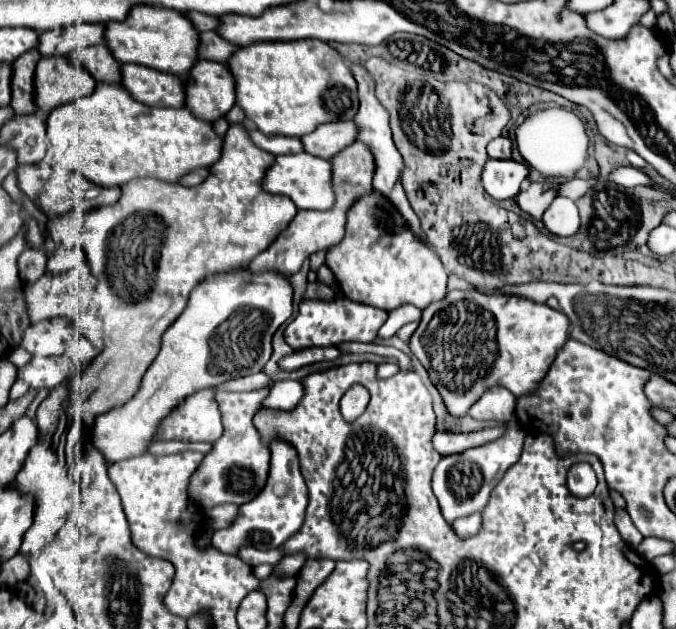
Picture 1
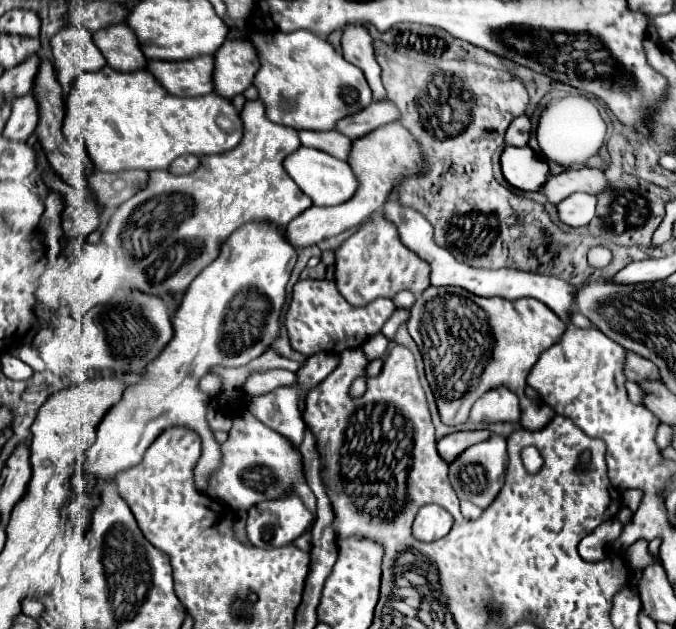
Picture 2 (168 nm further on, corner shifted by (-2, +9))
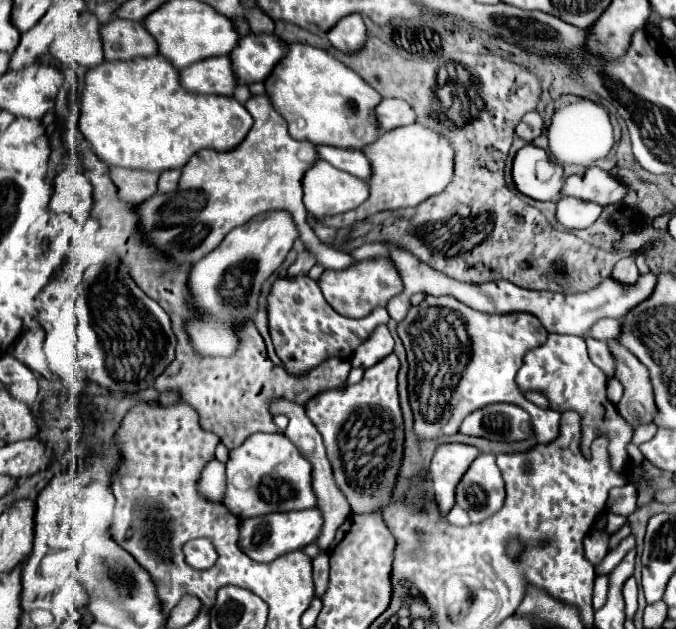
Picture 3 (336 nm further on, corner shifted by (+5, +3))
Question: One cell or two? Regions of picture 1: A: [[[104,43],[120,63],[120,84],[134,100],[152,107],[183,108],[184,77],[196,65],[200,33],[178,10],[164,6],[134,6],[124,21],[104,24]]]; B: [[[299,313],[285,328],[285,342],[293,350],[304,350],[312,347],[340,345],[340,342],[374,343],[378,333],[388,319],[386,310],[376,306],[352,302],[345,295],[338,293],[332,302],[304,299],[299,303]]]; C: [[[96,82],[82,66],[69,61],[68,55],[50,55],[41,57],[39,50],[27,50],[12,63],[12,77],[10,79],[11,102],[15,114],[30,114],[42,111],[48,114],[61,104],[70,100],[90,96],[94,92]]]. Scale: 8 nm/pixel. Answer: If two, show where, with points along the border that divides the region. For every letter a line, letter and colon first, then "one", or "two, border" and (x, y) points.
A: two, border (120, 63), (139, 63), (183, 77)
B: one
C: two, border (41, 57), (36, 63), (32, 78), (33, 102), (38, 110)

